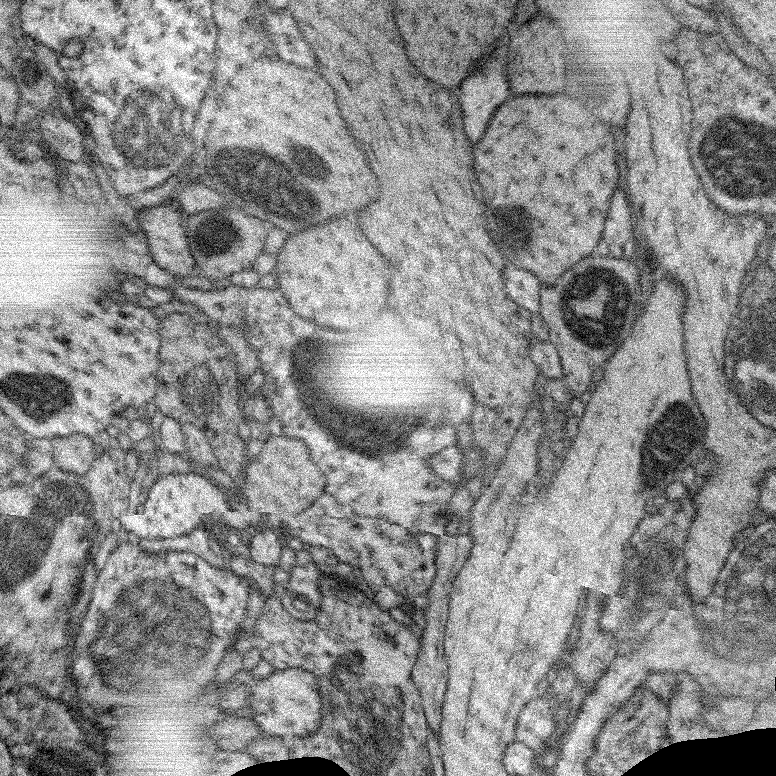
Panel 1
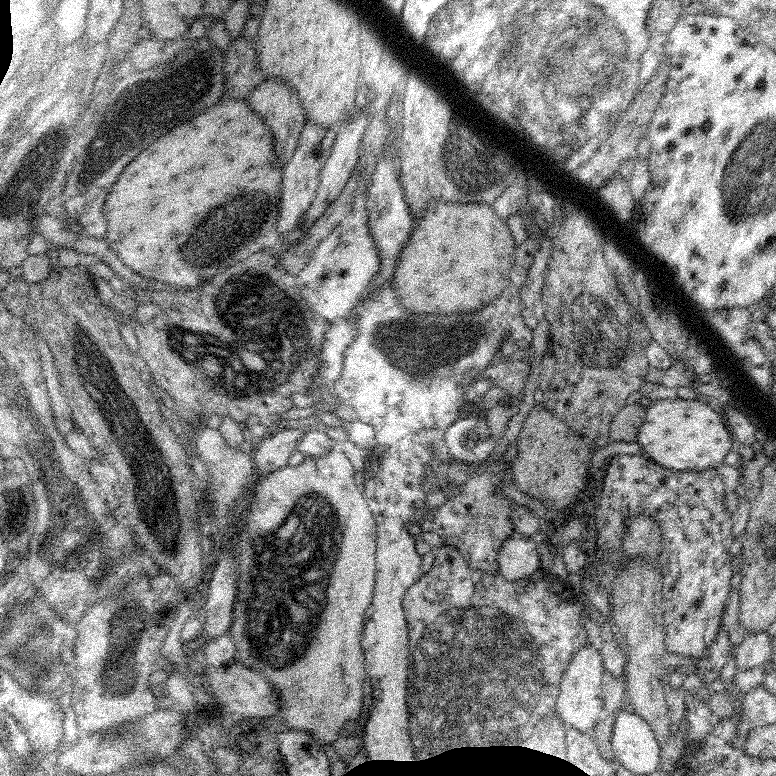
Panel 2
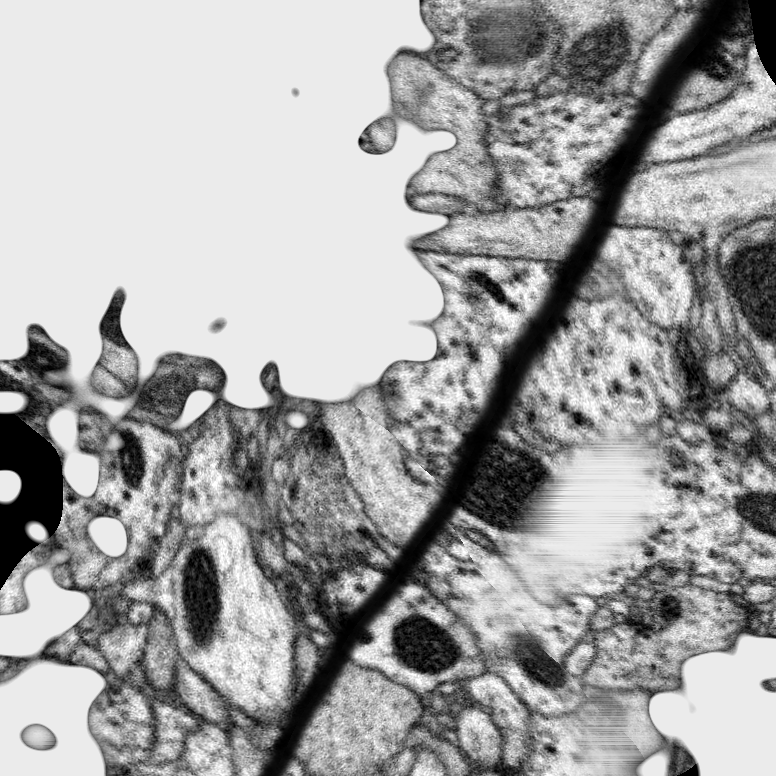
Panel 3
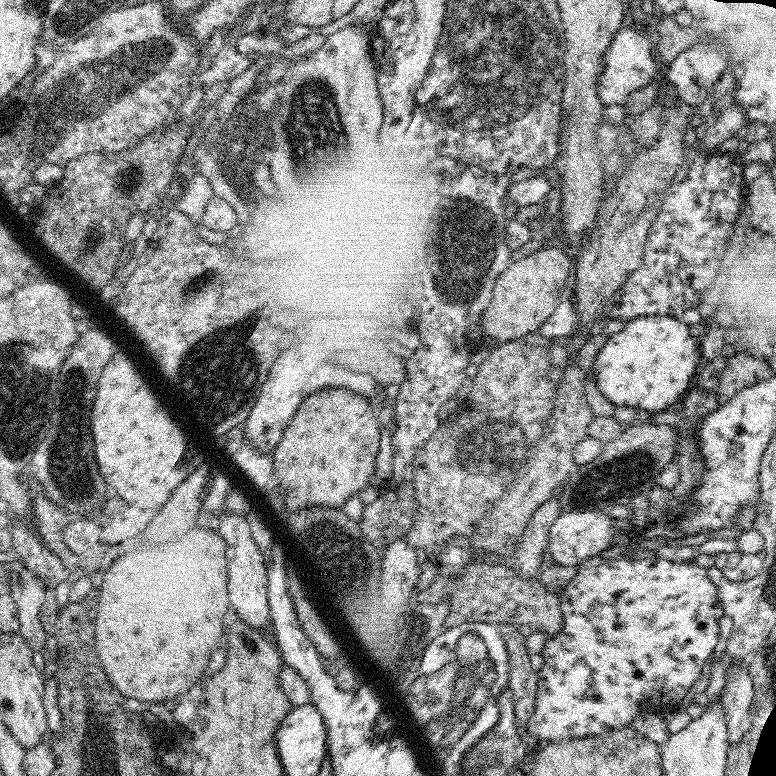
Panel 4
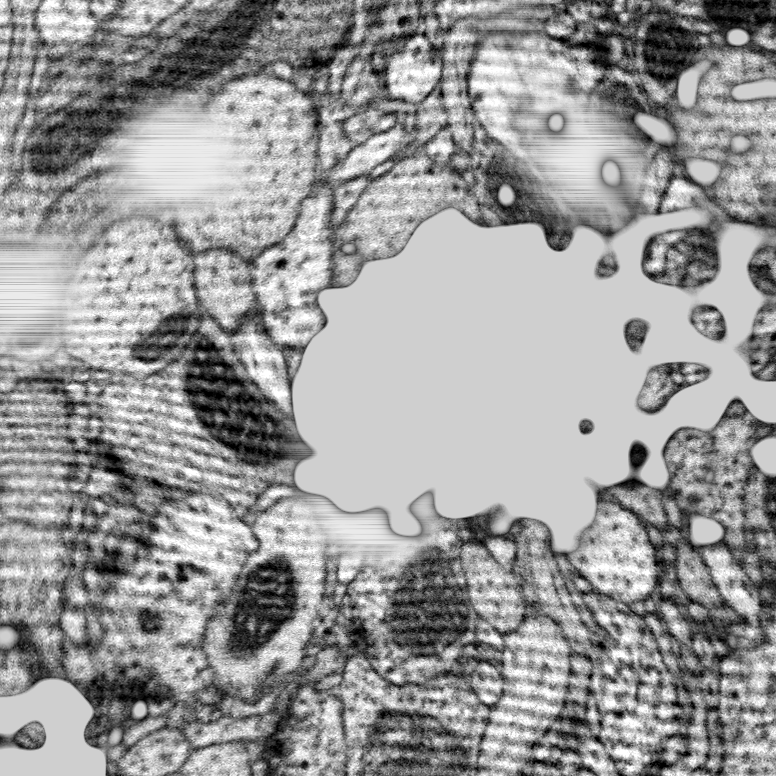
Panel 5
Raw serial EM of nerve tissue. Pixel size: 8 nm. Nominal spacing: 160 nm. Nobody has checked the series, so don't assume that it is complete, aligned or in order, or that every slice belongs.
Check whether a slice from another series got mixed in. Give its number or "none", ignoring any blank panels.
3

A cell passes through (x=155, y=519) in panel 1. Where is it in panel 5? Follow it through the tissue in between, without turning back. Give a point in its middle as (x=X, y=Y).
(x=609, y=546)

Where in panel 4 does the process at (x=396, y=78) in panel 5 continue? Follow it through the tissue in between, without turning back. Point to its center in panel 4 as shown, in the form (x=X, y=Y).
(x=302, y=742)

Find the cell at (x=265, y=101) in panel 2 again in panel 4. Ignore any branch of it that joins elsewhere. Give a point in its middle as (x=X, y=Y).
(x=180, y=512)

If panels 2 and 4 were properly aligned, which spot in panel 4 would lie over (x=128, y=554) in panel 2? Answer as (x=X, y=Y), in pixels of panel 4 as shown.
(x=137, y=97)

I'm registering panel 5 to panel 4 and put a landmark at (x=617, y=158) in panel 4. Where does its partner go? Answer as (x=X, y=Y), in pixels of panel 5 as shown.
(x=550, y=735)

